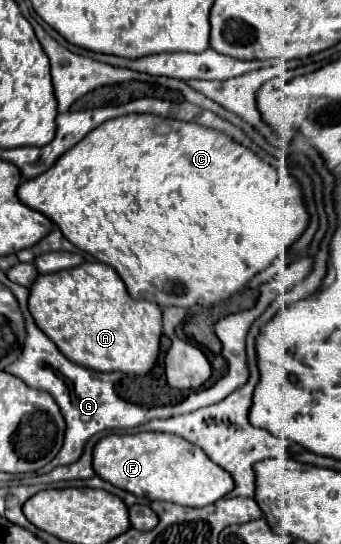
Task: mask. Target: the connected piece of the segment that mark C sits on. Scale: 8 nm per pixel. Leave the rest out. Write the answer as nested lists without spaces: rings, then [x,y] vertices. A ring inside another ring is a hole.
[[[150,113],[124,115],[124,117],[116,117],[116,119],[102,123],[100,127],[90,131],[86,135],[86,139],[76,143],[74,149],[64,153],[44,175],[38,175],[36,179],[30,179],[30,181],[22,181],[18,185],[16,195],[24,205],[28,205],[34,211],[40,211],[50,221],[54,221],[60,227],[62,235],[72,245],[90,253],[96,261],[114,267],[116,273],[120,275],[120,279],[124,281],[132,299],[146,299],[160,307],[184,307],[184,309],[194,307],[194,305],[210,307],[218,301],[232,297],[234,293],[242,291],[256,273],[260,273],[274,259],[278,259],[282,255],[282,251],[286,249],[286,245],[292,245],[304,233],[304,229],[308,225],[308,213],[300,199],[300,187],[290,175],[286,179],[282,179],[282,183],[280,183],[280,177],[272,165],[264,163],[250,149],[238,145],[236,141],[232,141],[230,137],[226,137],[220,131],[214,131],[214,129],[208,129],[208,127],[202,127],[196,123],[184,123],[184,121],[176,121],[176,119],[156,117]]]

